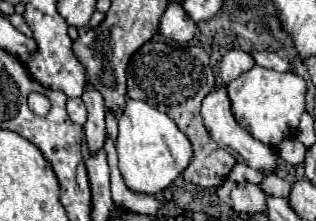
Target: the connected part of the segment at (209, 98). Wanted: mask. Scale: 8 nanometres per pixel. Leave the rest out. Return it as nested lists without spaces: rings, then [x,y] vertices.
[[[214,86],[202,100],[202,108],[200,108],[200,114],[202,114],[202,120],[204,120],[204,126],[206,130],[210,132],[210,136],[214,138],[214,142],[218,146],[222,146],[224,150],[228,150],[240,164],[246,164],[250,168],[256,168],[264,174],[270,174],[272,170],[276,170],[276,160],[274,160],[274,154],[270,148],[266,148],[266,144],[254,140],[244,128],[238,126],[234,114],[232,114],[232,106],[230,106],[230,98],[228,98],[228,92],[224,86]]]

